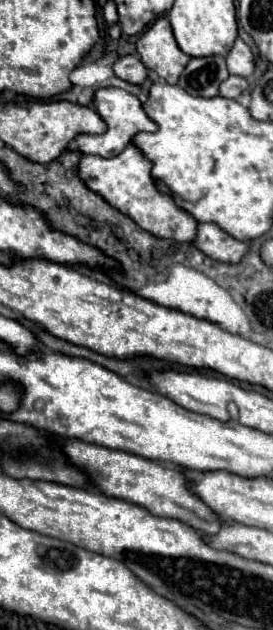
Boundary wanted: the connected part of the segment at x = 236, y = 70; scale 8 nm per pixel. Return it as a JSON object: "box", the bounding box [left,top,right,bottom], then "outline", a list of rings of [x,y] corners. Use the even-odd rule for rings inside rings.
{"box":[227,37,255,77],"outline":[[[239,37],[233,45],[233,49],[227,55],[227,67],[231,75],[239,75],[239,77],[249,77],[255,69],[253,65],[253,53],[249,49],[249,45]]]}

